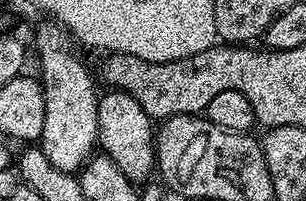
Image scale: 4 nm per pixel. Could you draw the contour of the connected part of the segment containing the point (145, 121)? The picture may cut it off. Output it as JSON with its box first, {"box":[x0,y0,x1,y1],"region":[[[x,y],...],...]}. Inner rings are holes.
{"box":[97,89,155,183],"region":[[[109,89],[102,92],[97,99],[97,145],[100,152],[104,156],[111,159],[111,163],[115,163],[115,167],[119,167],[119,171],[123,171],[123,175],[127,175],[130,181],[141,183],[146,180],[145,176],[155,169],[155,122],[152,117],[147,115],[147,111],[143,111],[143,107],[139,107],[139,99],[135,99],[131,95],[127,95],[118,89]]]}

